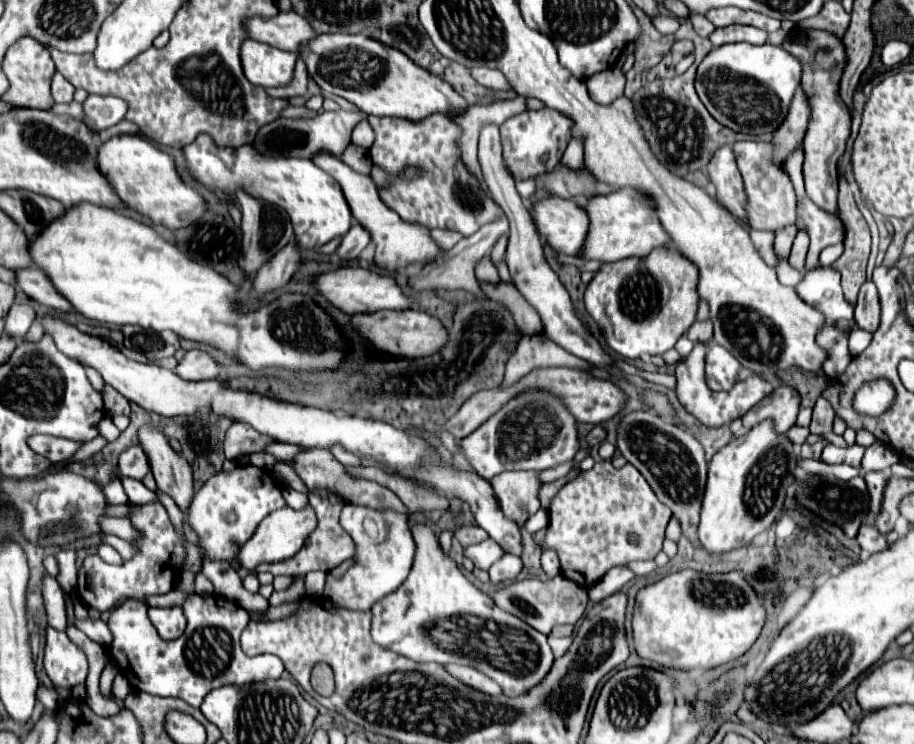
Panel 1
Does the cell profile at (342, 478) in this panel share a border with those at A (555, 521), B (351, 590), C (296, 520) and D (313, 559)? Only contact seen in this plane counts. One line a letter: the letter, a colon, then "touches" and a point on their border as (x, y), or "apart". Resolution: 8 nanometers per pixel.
A: apart
B: touches (378, 509)
C: apart
D: touches (331, 492)

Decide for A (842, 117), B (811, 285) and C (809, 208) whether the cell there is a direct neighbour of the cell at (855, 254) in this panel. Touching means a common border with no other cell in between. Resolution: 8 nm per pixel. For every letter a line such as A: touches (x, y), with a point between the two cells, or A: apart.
A: touches (837, 198)
B: touches (841, 286)
C: touches (843, 227)

